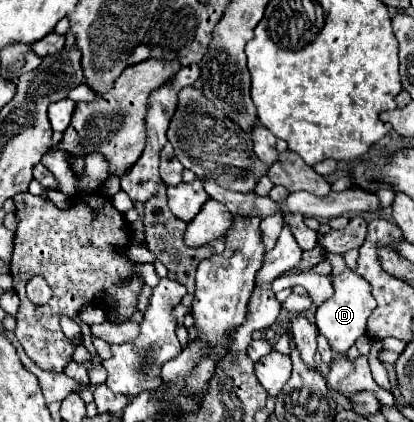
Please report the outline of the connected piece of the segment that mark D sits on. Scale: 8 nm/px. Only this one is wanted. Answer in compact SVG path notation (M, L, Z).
M346 268L342 274L334 274L332 276L332 286L334 286L332 298L322 302L316 310L316 326L318 326L320 334L326 336L326 340L330 342L334 352L346 354L346 350L362 334L366 334L366 322L368 322L368 316L372 314L376 302L374 302L370 284L360 274L356 274L354 270Z

